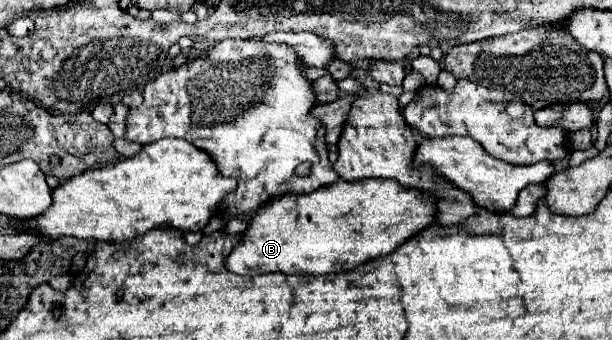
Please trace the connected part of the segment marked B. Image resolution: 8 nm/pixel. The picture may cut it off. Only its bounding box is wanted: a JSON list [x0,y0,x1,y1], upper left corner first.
[226,178,434,276]

